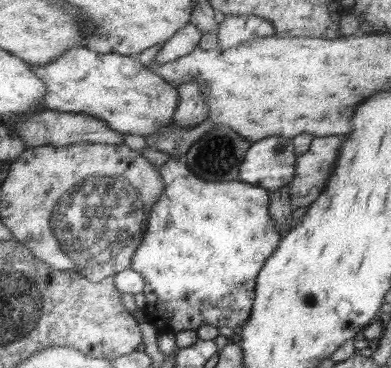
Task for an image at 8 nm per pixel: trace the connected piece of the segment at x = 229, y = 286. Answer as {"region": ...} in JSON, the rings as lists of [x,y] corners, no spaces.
{"region":[[[169,156],[167,162],[159,167],[159,172],[165,181],[165,189],[148,216],[147,230],[133,252],[130,267],[145,278],[144,321],[154,325],[160,333],[175,334],[196,330],[202,325],[233,329],[245,326],[255,299],[257,274],[281,241],[279,228],[269,213],[270,192],[239,179],[226,182],[203,180],[187,168],[183,157]]]}

